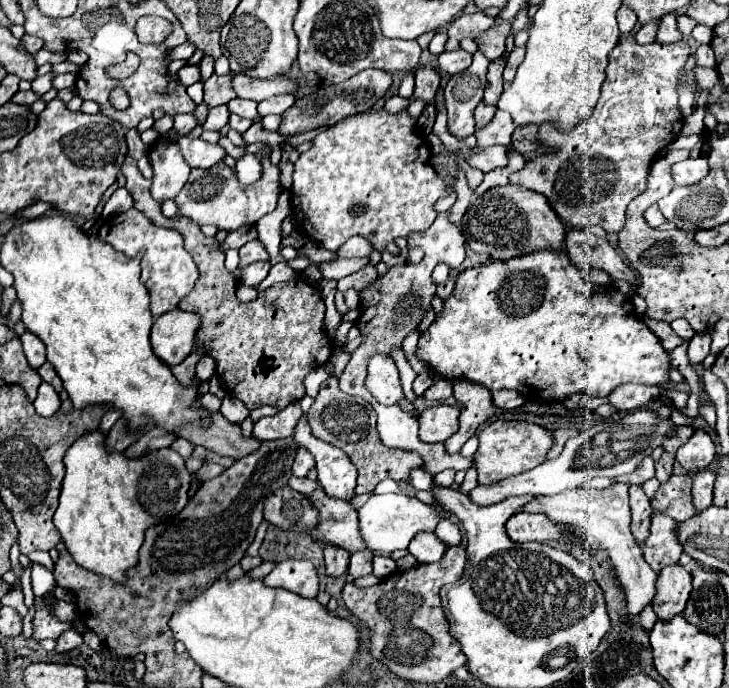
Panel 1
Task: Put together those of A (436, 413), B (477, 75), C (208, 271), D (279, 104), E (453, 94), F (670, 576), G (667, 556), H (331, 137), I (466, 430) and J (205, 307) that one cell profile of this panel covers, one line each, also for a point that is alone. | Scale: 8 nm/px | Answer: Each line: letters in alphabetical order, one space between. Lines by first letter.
A
B E
C J
D
F
G
H
I

